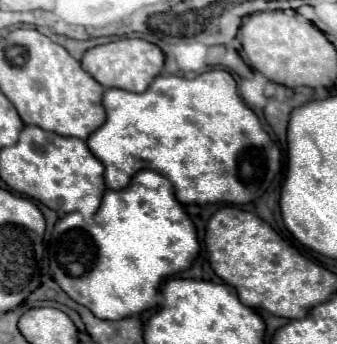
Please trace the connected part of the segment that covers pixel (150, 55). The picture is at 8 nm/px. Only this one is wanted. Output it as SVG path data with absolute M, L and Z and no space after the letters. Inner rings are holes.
M118 39L118 41L110 41L88 49L82 55L80 63L82 63L82 69L88 71L106 89L118 87L132 93L142 93L144 89L148 89L152 79L160 75L164 67L164 53L160 51L160 47L156 47L146 39Z

